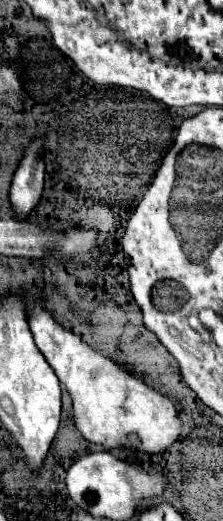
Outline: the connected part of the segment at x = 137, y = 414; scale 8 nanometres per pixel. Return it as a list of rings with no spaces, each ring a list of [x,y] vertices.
[[[31,305],[29,327],[35,337],[35,345],[45,355],[61,385],[69,391],[77,429],[87,441],[113,449],[127,445],[127,435],[135,433],[141,437],[141,451],[163,453],[179,437],[181,423],[177,419],[177,409],[165,395],[147,387],[139,377],[127,373],[111,359],[95,353],[79,335],[59,325],[53,313],[43,305]]]

